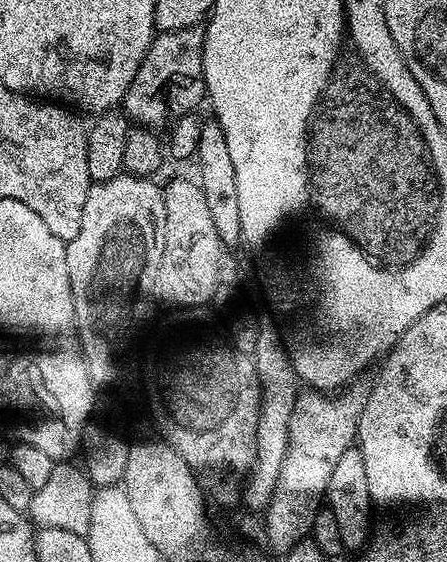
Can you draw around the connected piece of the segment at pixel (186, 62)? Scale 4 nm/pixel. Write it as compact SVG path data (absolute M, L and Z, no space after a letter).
M187 27L183 31L171 31L170 33L158 32L154 36L151 47L147 51L147 55L143 59L143 63L139 63L139 71L135 71L135 79L131 83L131 87L125 92L123 102L123 112L130 122L136 123L138 126L154 131L161 131L170 124L171 117L165 113L153 113L153 97L157 97L161 93L164 85L173 85L169 89L169 109L173 115L189 115L194 112L200 101L206 100L205 92L205 76L203 75L203 43L205 42L205 31L201 27Z

